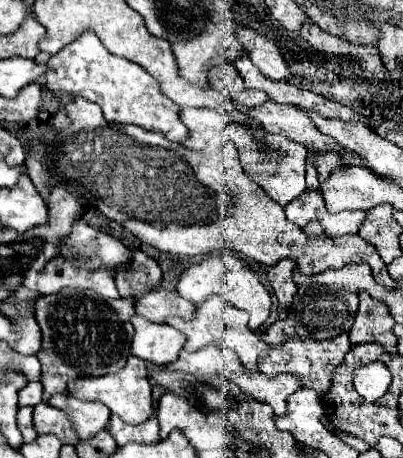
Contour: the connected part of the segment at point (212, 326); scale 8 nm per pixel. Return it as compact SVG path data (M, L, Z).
M217 294L209 296L203 304L197 304L195 316L191 320L183 320L179 316L167 318L167 324L175 326L187 334L185 350L199 350L201 346L207 346L207 344L215 344L219 348L231 348L239 354L245 368L257 370L257 358L267 352L267 344L255 332L251 332L247 322L249 322L249 314L245 314L245 310L237 310L235 306L225 302L225 298L221 298Z

